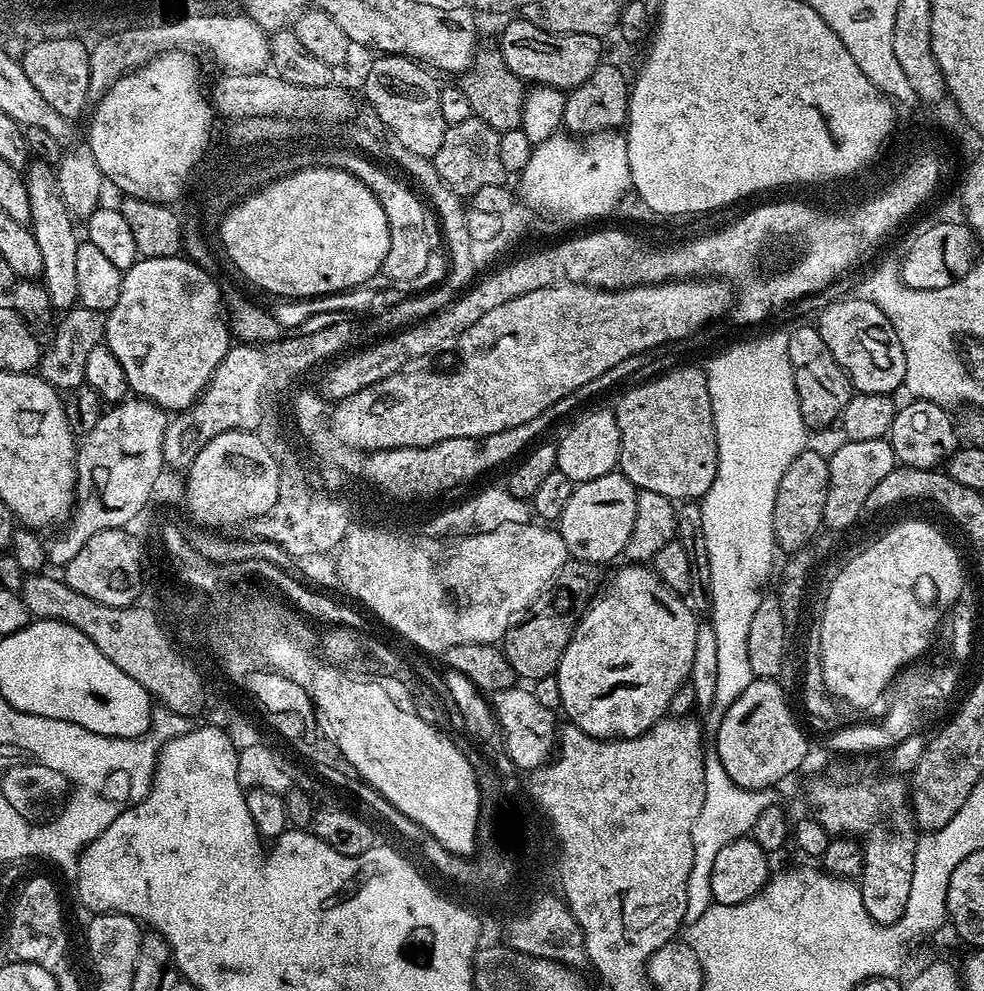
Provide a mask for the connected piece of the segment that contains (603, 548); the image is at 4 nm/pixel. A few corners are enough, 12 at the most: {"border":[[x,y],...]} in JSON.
{"border":[[619,470],[576,484],[558,531],[569,557],[605,566],[634,528]]}

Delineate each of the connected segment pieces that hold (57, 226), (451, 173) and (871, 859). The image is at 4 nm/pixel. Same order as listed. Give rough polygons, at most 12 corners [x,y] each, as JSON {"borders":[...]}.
{"borders":[[[51,163],[23,169],[53,309],[78,304],[81,241]],[[449,124],[434,163],[462,198],[505,183],[500,133]],[[899,775],[808,784],[811,815],[858,838],[862,902],[904,917],[918,825]]]}

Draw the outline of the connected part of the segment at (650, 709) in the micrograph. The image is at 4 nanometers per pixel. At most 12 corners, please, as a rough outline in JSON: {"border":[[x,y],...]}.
{"border":[[636,562],[576,624],[562,712],[629,740],[689,679],[698,617]]}

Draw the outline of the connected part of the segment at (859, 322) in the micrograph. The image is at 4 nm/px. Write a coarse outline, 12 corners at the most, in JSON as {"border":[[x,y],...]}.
{"border":[[836,300],[818,327],[856,392],[903,385],[906,354],[873,300]]}

